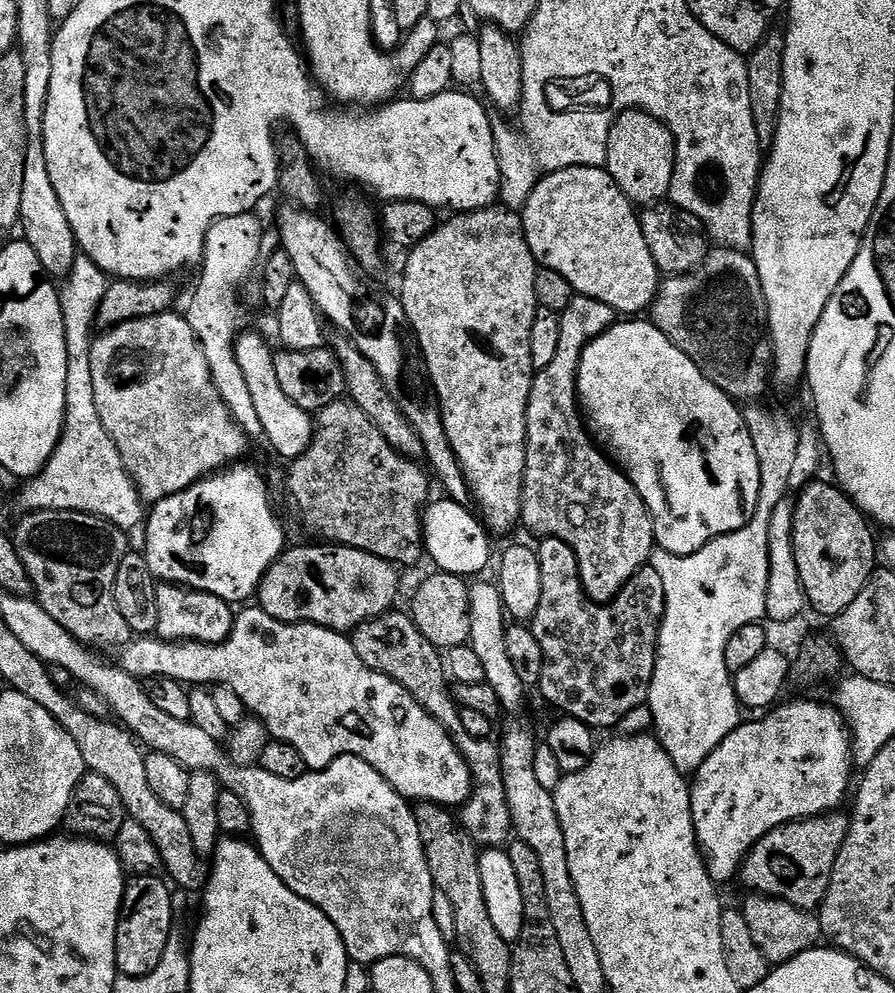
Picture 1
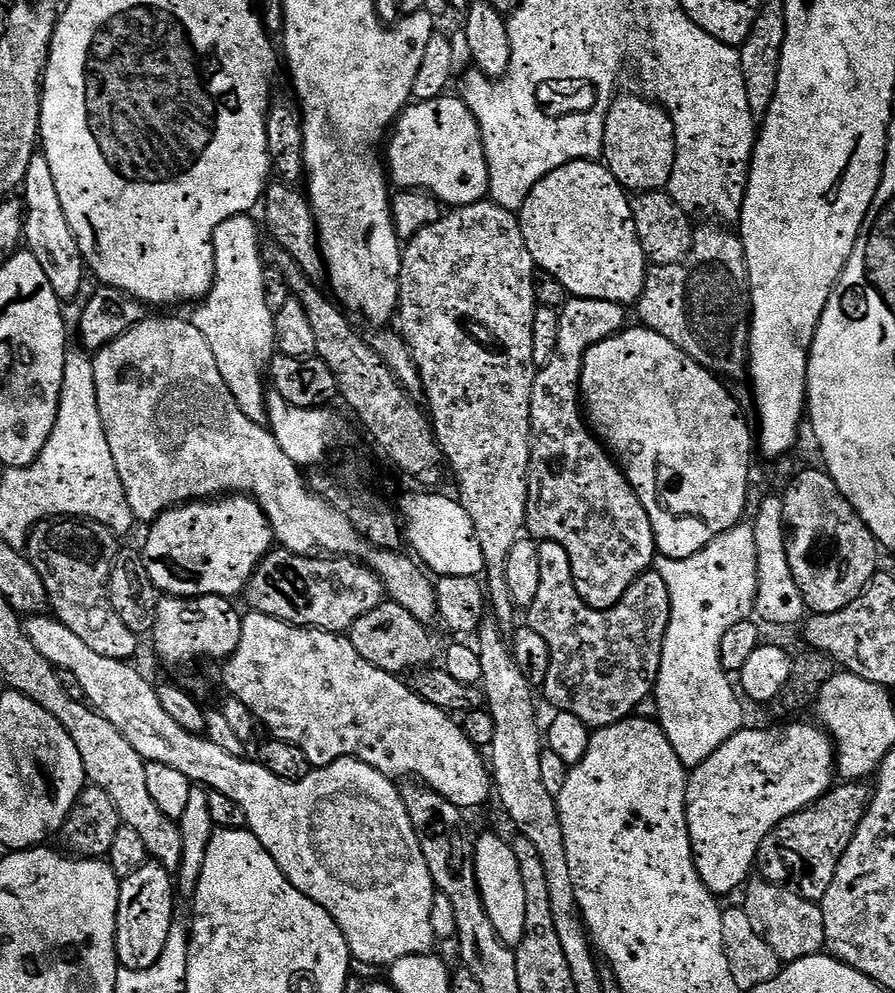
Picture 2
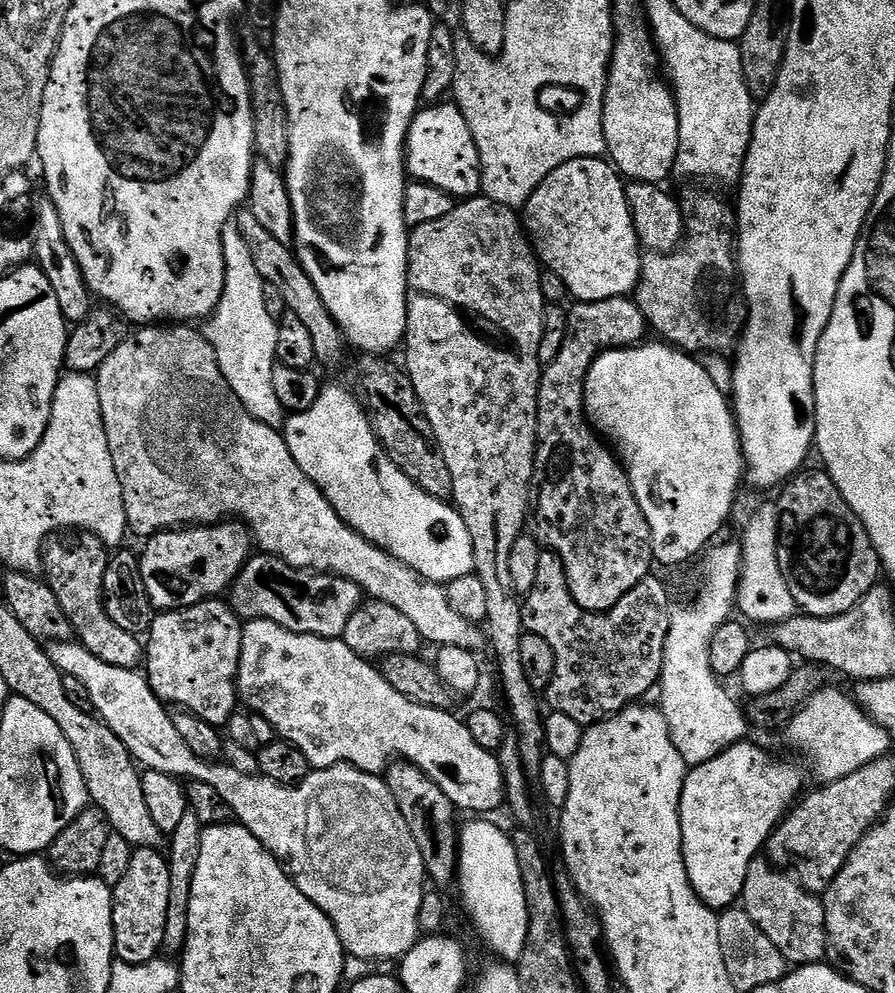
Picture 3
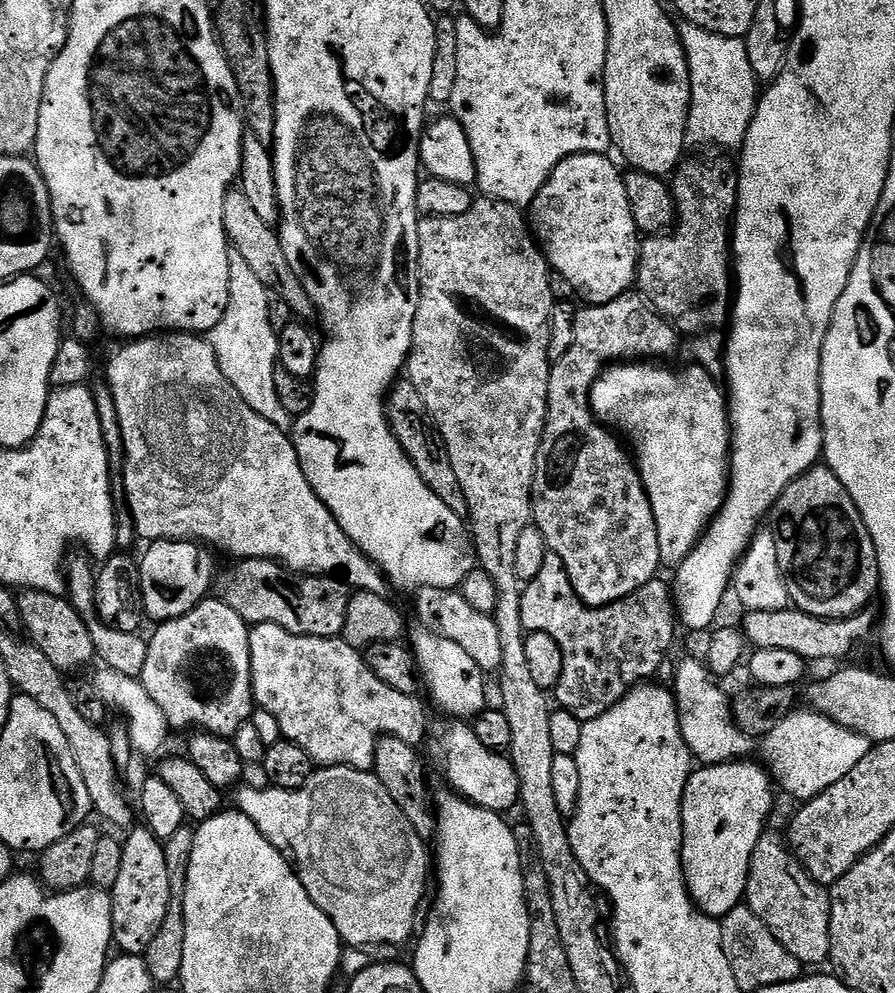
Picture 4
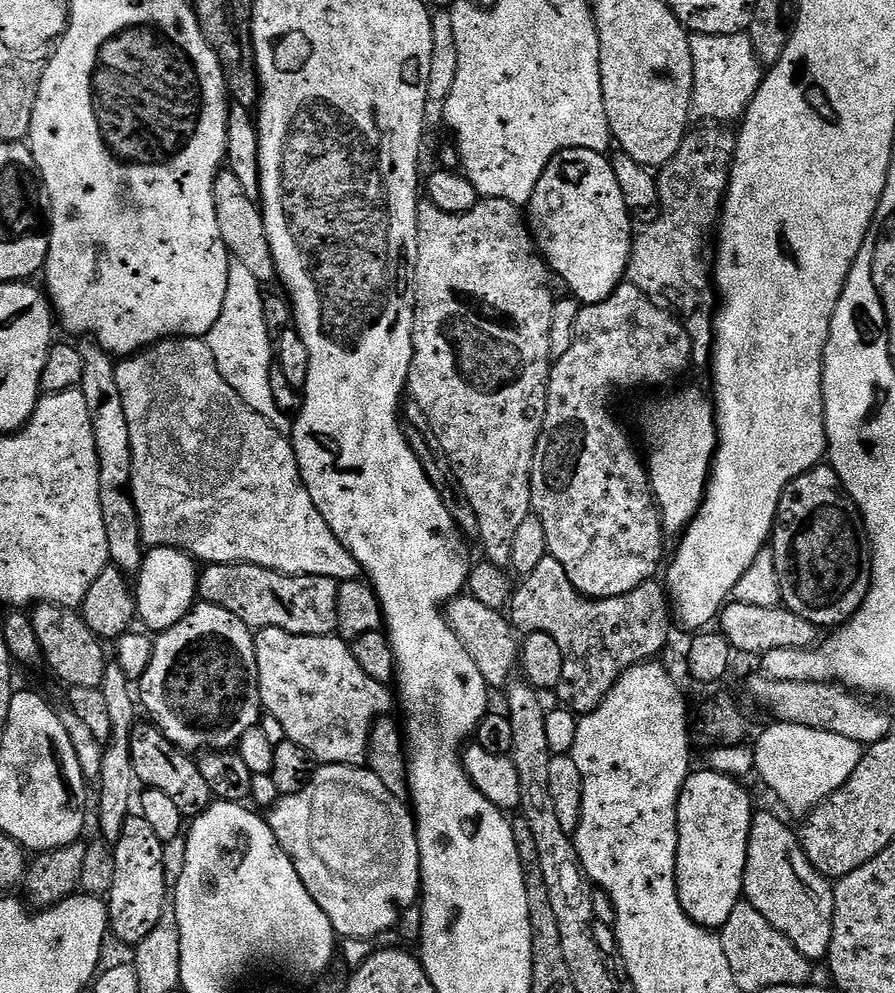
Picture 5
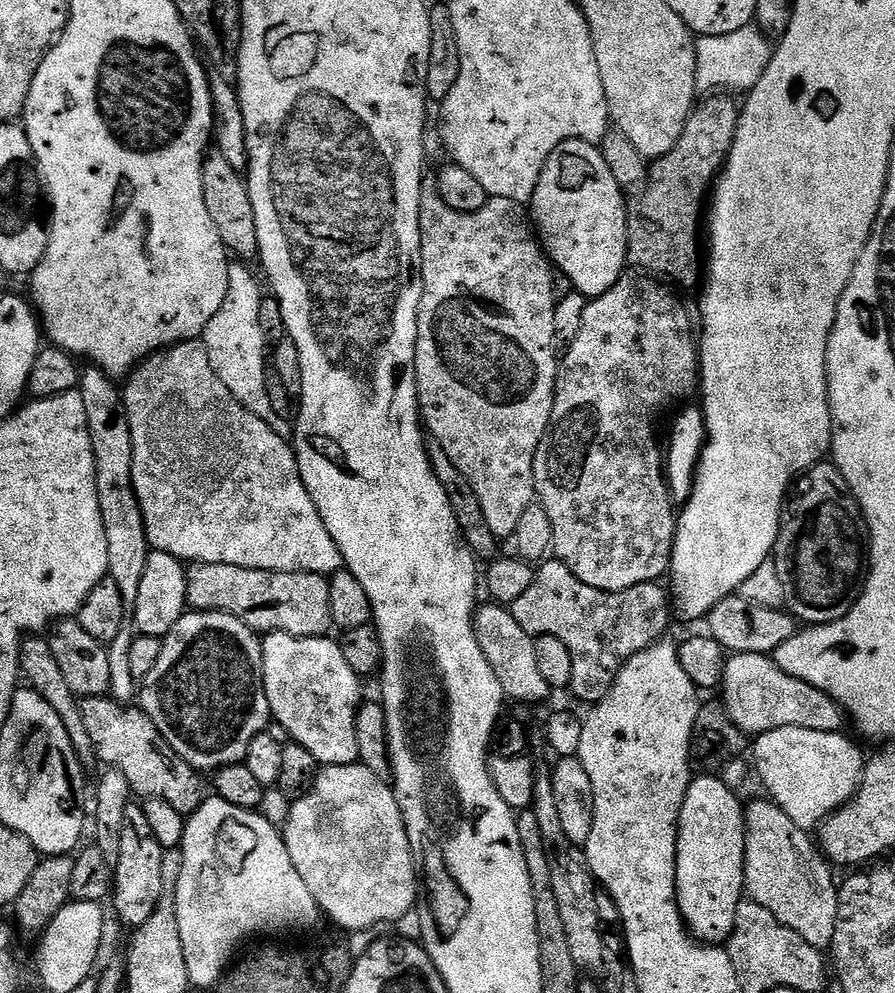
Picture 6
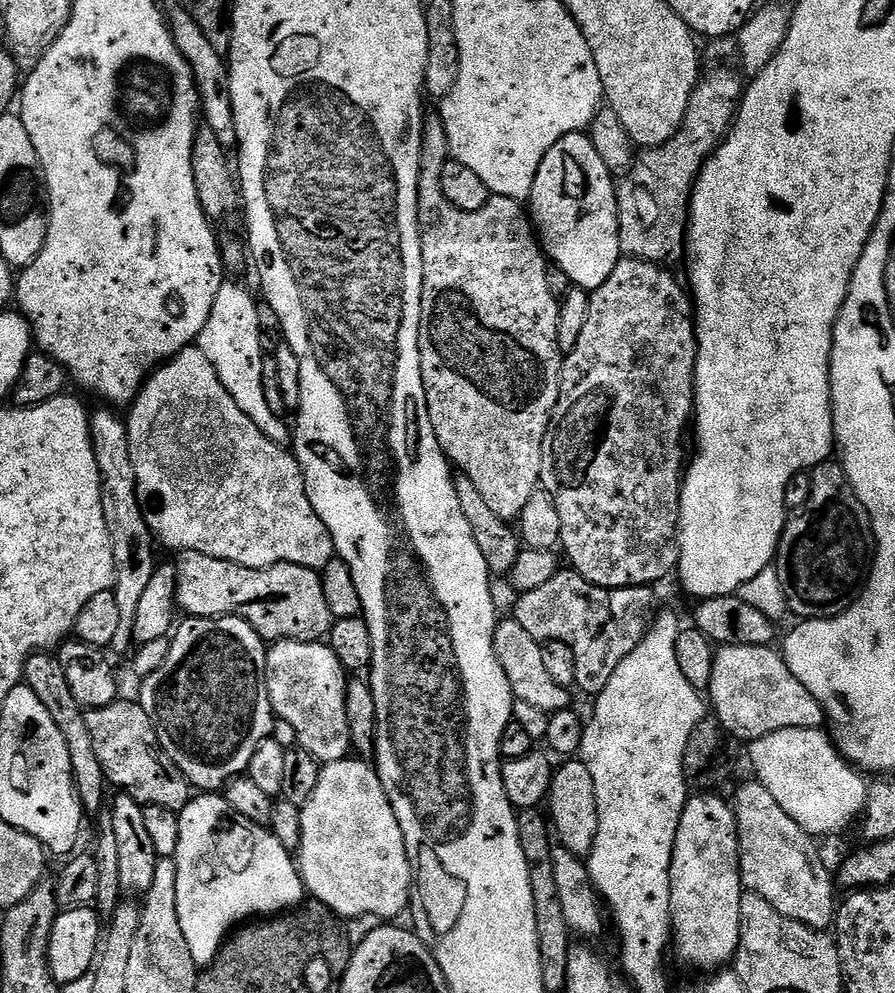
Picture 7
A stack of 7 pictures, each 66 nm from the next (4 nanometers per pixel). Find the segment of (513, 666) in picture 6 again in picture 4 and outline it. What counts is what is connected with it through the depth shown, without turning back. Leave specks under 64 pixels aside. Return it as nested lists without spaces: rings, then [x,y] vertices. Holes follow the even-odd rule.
[[[426,588],[419,589],[420,597],[416,600],[416,612],[425,629],[437,632],[448,640],[458,642],[474,662],[485,674],[497,671],[502,662],[502,641],[498,639],[498,626],[491,615],[476,610],[470,606],[460,590],[450,588]]]

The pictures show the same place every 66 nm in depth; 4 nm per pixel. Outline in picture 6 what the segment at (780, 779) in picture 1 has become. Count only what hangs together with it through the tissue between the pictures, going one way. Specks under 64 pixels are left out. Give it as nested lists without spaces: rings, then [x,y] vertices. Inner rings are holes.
[[[704,774],[708,776],[700,776],[689,783],[686,790],[686,798],[682,802],[682,810],[680,811],[680,822],[676,826],[676,901],[680,907],[680,913],[684,919],[684,923],[689,932],[696,937],[702,944],[711,944],[713,946],[720,946],[727,941],[728,937],[732,935],[734,930],[734,918],[736,911],[740,905],[742,897],[745,895],[744,891],[744,855],[746,854],[746,834],[744,833],[744,810],[745,805],[740,804],[737,793],[730,787],[726,786],[723,779],[716,774]]]

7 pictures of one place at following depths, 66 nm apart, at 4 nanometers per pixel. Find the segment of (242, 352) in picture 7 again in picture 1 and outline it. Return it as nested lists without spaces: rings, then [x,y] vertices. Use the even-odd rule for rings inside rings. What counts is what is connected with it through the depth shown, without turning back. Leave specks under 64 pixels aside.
[[[255,211],[234,214],[215,220],[210,226],[204,243],[202,267],[199,269],[200,285],[188,304],[188,312],[186,311],[186,319],[194,330],[203,353],[206,354],[212,380],[224,400],[224,407],[231,412],[240,429],[252,438],[261,435],[262,422],[258,422],[258,413],[254,410],[253,399],[247,390],[246,378],[243,377],[242,368],[235,358],[236,340],[245,327],[244,308],[240,305],[240,296],[236,291],[252,271],[252,275],[257,271],[262,257],[272,256],[281,249],[280,232],[275,228],[269,228],[264,233],[264,224],[256,215]]]

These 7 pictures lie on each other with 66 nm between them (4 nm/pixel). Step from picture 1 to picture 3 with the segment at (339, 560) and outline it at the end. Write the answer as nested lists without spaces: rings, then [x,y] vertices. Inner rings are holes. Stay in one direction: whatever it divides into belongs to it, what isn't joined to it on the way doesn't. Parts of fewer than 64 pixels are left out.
[[[253,555],[244,564],[230,589],[233,612],[241,621],[273,620],[291,632],[305,632],[335,640],[343,637],[346,622],[362,603],[359,585],[342,576],[313,572],[311,568],[295,568],[279,556]]]

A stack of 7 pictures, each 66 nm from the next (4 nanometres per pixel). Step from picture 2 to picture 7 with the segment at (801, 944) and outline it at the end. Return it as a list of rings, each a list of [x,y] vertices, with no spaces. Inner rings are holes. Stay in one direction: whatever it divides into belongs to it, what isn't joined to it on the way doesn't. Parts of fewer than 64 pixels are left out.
[[[755,778],[749,780],[749,784],[744,784],[737,790],[736,800],[734,799],[736,833],[740,843],[740,881],[747,891],[758,894],[758,898],[766,898],[766,902],[770,902],[778,914],[794,918],[794,922],[802,922],[817,930],[831,929],[838,907],[838,888],[833,873],[832,876],[828,873],[828,868],[816,849],[817,841],[806,830],[802,830],[802,826],[798,826],[798,822],[794,822],[794,818],[790,818],[782,806],[778,806],[778,801],[771,796],[770,790],[766,790],[766,786],[762,786]]]

